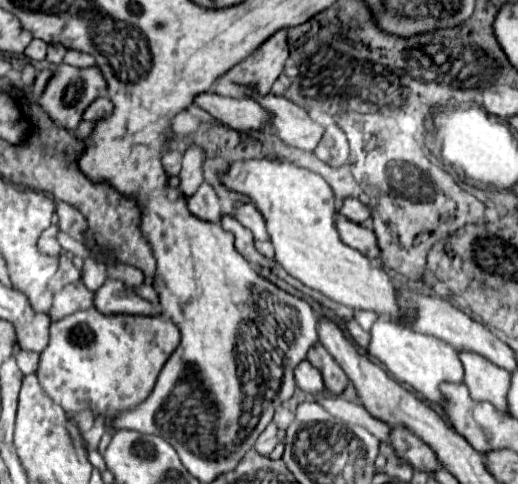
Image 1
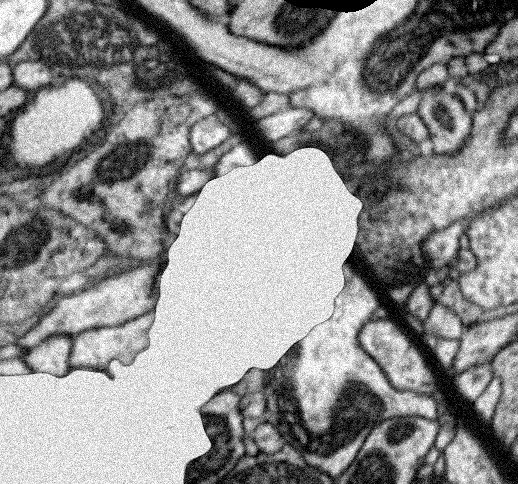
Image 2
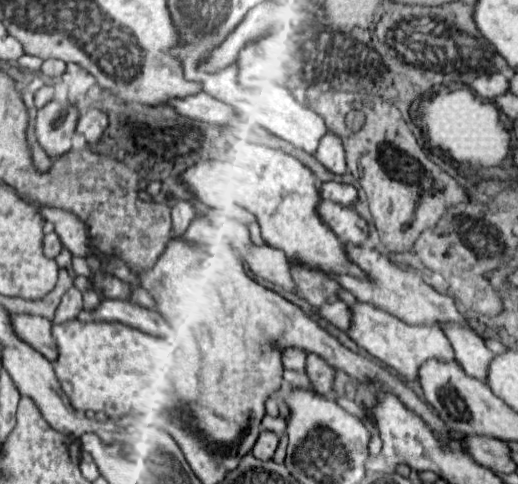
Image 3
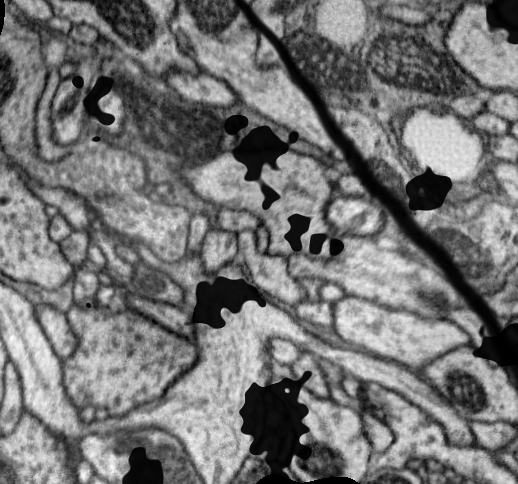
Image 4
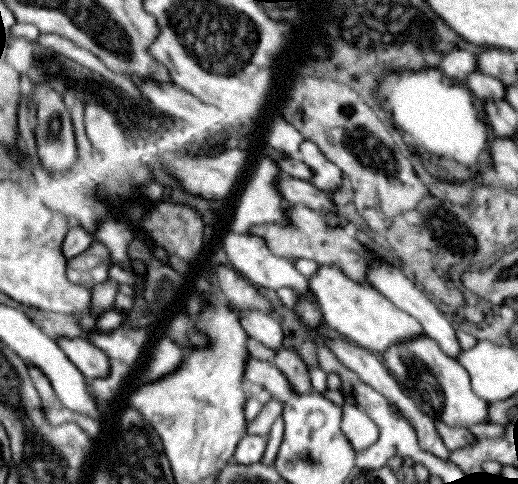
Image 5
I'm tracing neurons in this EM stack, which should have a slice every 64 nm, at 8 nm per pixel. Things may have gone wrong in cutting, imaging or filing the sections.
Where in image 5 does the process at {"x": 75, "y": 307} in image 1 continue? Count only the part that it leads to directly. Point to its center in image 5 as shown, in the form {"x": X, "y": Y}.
{"x": 104, "y": 295}

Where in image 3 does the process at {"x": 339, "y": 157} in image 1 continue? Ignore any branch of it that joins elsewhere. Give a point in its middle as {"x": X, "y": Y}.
{"x": 331, "y": 152}

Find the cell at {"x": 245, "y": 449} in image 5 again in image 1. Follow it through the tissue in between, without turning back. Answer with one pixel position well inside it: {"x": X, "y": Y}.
{"x": 266, "y": 443}

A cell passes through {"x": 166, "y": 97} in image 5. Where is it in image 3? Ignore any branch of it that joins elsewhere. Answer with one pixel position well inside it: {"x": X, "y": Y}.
{"x": 204, "y": 108}

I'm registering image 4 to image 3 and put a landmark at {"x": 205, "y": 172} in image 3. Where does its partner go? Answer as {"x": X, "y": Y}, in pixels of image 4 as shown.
{"x": 226, "y": 169}

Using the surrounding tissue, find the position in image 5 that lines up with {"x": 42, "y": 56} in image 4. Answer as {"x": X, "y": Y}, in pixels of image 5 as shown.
{"x": 13, "y": 67}

